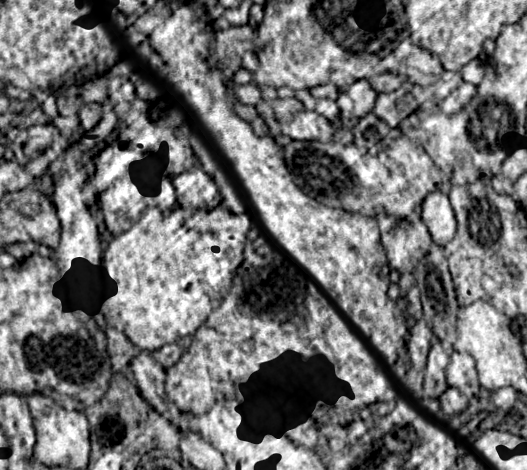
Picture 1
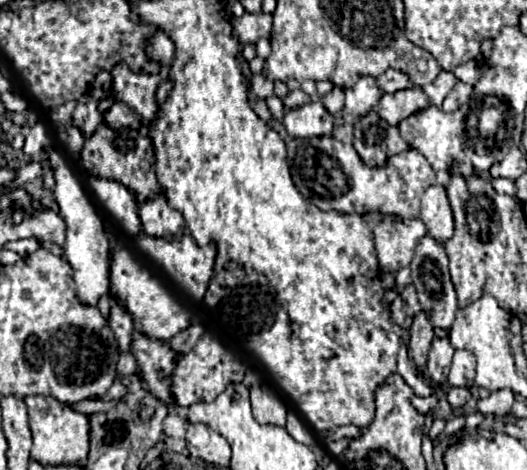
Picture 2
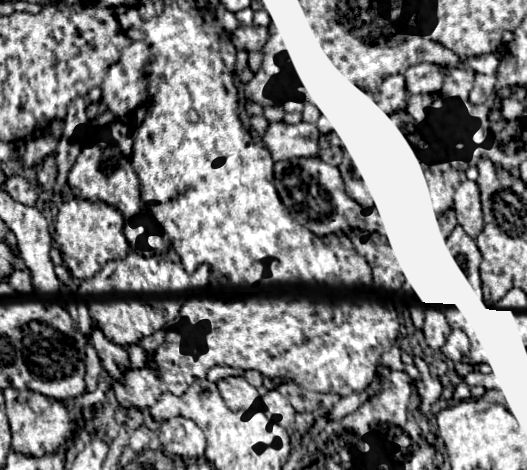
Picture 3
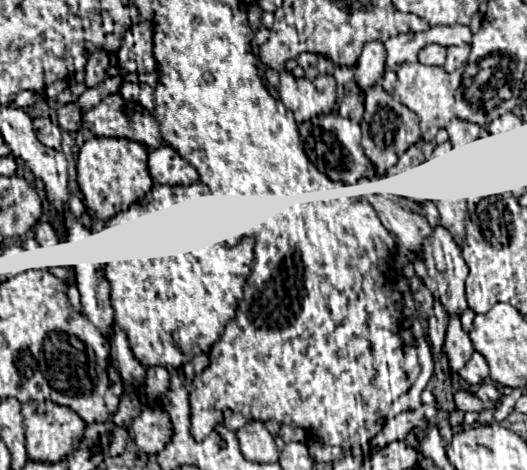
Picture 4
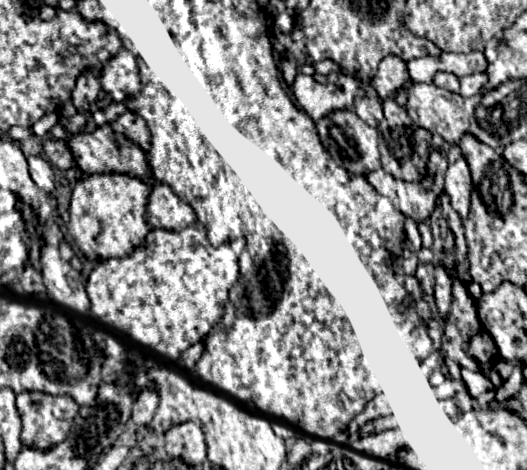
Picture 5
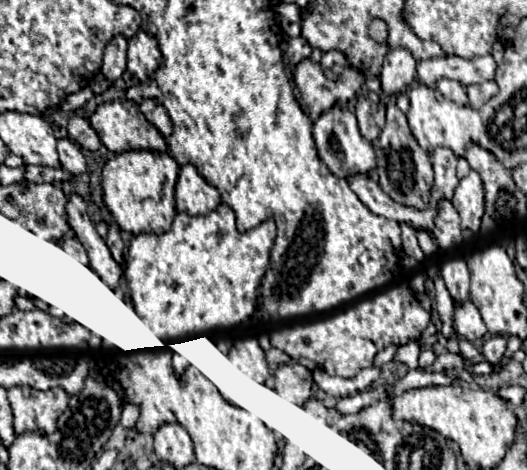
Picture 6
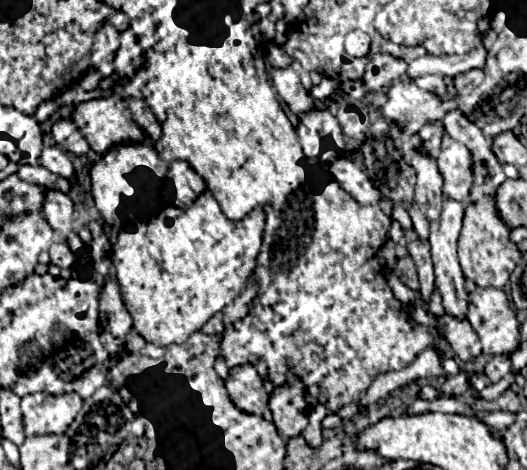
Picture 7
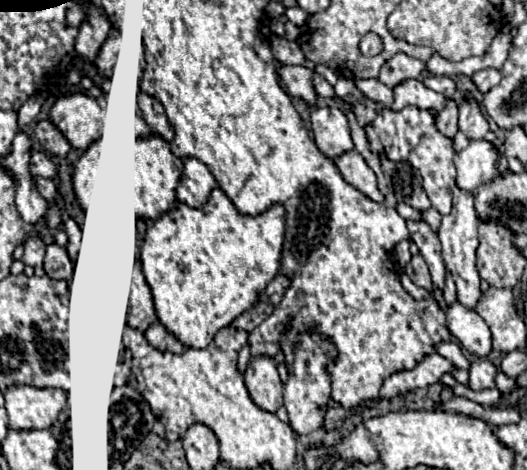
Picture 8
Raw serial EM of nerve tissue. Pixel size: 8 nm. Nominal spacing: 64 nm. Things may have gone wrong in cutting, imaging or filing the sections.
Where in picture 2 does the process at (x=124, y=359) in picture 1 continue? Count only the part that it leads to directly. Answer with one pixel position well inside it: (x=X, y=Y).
(x=121, y=326)

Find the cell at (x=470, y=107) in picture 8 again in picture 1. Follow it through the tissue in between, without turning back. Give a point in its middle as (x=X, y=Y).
(x=494, y=259)

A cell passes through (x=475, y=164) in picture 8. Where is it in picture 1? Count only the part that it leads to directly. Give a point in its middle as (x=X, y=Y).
(x=439, y=216)

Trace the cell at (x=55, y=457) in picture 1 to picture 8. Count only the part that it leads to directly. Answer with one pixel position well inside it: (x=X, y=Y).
(x=28, y=409)

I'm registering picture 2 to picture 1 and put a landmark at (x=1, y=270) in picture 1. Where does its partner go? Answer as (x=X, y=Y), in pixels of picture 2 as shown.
(x=4, y=267)

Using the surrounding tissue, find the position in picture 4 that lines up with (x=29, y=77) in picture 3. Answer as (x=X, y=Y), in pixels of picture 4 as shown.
(x=45, y=41)

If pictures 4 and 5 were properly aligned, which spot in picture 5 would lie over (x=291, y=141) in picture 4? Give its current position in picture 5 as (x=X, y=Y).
(x=309, y=139)

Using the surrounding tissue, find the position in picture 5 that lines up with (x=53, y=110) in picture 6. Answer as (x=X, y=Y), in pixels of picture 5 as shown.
(x=24, y=132)

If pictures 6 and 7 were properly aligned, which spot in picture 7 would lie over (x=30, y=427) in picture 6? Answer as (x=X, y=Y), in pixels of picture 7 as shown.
(x=41, y=435)

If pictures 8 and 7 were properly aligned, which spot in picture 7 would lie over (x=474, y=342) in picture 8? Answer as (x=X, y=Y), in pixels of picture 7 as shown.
(x=461, y=341)

